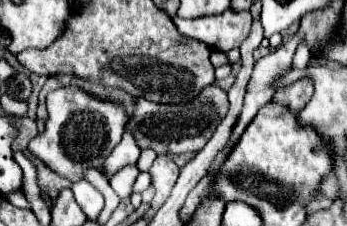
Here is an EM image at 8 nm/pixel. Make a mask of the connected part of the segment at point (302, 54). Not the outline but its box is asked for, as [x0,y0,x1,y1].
[293,40,311,68]

